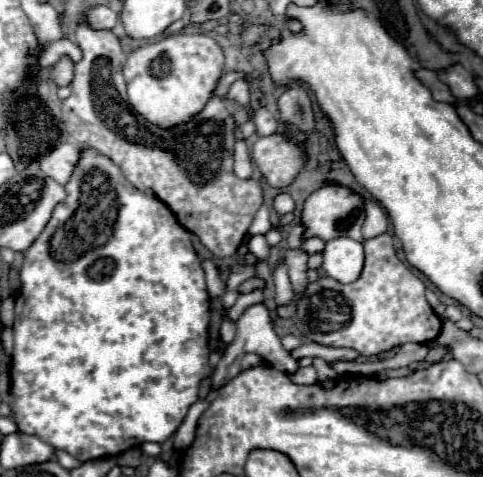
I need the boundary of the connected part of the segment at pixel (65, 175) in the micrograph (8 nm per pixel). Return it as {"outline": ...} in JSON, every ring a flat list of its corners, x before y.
{"outline":[[57,144,49,154,41,156,37,162,39,162,39,168,55,178,59,184,67,184,77,162,81,160,81,148,79,144]]}

